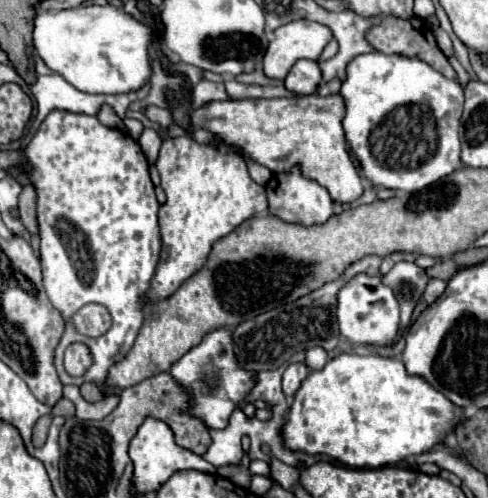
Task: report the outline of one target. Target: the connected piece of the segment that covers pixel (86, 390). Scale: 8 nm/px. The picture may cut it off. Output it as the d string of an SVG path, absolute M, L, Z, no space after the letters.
M83 384L81 386L81 396L87 400L87 402L99 402L103 398L103 392L95 386L95 384Z

